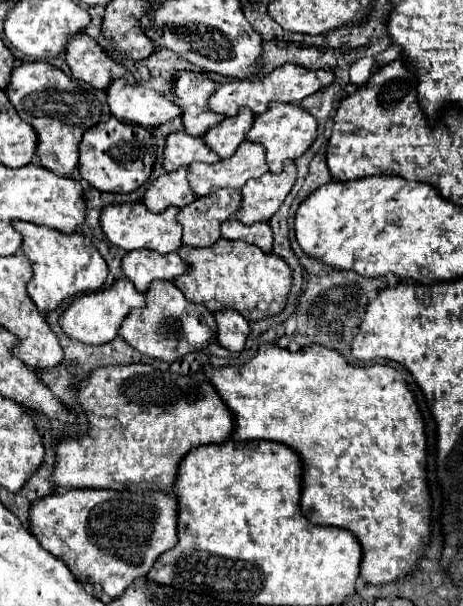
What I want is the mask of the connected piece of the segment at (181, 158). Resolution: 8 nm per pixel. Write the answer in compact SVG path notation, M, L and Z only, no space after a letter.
M185 131L167 135L165 149L163 149L163 169L175 171L175 169L185 167L193 161L217 163L219 157L209 147L205 147L199 137L193 137Z

